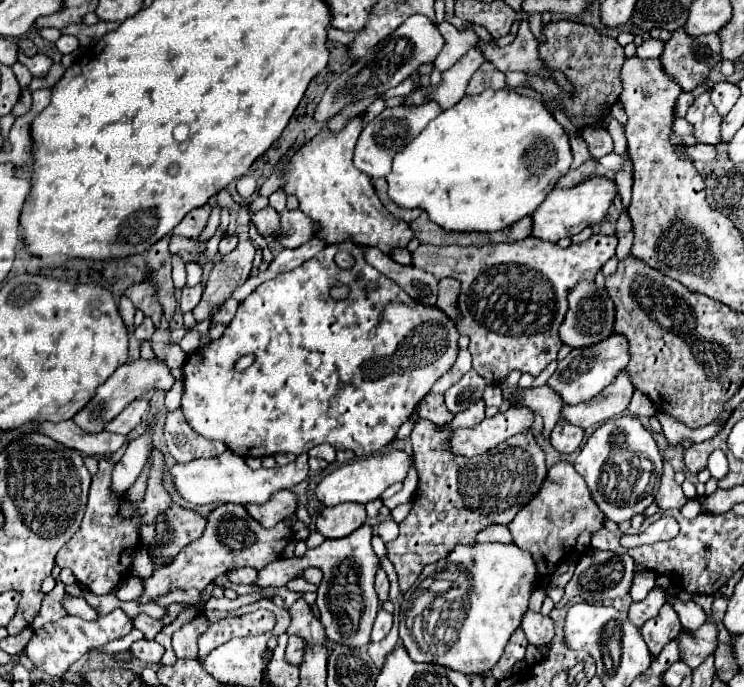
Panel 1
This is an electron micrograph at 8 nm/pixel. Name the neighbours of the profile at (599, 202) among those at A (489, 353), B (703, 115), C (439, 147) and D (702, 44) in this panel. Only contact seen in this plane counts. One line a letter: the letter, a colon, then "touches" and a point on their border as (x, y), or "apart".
A: touches (542, 239)
B: apart
C: touches (542, 201)
D: apart

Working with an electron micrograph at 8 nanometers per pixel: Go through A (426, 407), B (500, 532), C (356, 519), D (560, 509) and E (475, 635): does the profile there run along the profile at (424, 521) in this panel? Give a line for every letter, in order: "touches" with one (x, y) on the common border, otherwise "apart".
A: touches (428, 420)
B: touches (487, 526)
C: apart
D: touches (531, 498)
E: touches (437, 561)

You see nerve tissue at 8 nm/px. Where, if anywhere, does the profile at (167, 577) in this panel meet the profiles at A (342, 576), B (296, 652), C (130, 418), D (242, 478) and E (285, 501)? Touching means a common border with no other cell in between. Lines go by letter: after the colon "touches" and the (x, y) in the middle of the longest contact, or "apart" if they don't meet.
A: touches (270, 563)
B: apart
C: apart
D: touches (231, 503)
E: touches (258, 521)

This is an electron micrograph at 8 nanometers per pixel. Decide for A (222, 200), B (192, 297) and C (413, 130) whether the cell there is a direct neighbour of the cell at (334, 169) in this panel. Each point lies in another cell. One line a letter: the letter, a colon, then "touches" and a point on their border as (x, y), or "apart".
A: apart
B: apart
C: touches (353, 160)

